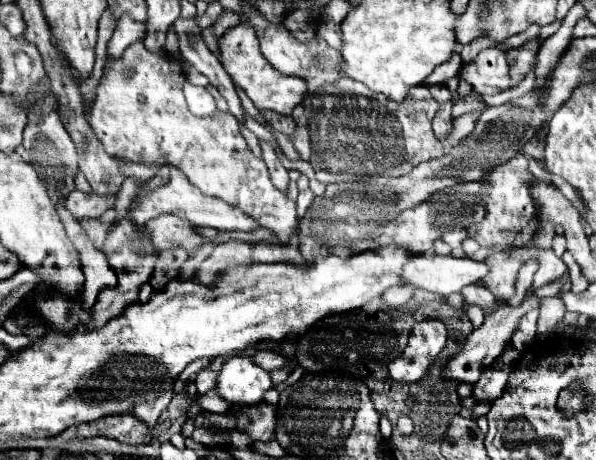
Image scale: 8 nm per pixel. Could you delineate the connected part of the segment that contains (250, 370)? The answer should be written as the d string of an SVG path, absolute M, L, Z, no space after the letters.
M229 357L219 375L215 391L229 405L259 405L267 389L273 387L269 373L249 357Z

